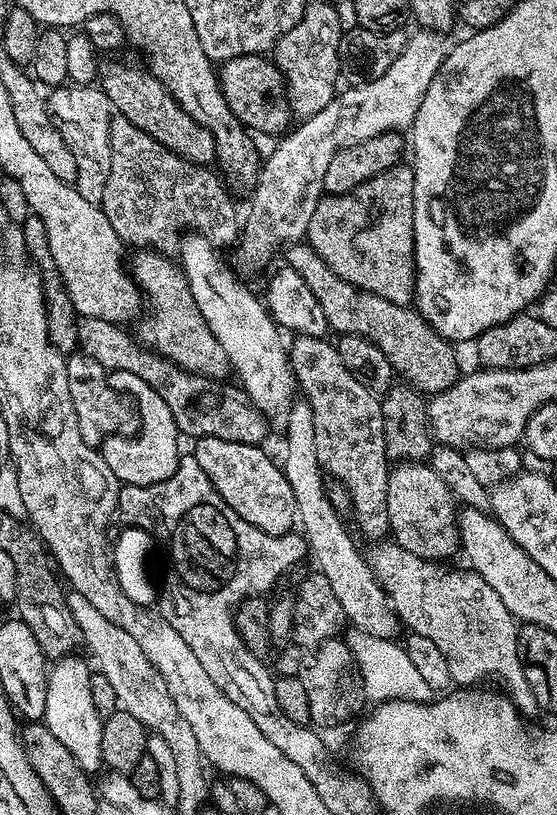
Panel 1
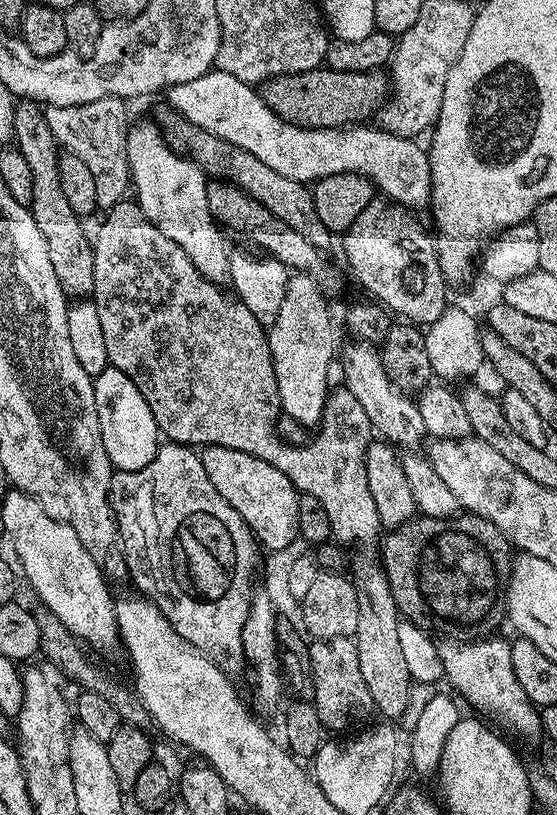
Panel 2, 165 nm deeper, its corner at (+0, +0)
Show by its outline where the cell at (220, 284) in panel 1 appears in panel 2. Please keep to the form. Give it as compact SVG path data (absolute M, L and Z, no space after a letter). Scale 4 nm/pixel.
M148 120L141 124L133 123L128 129L126 158L134 199L146 218L154 222L166 238L174 238L174 242L186 250L186 258L194 262L206 279L223 285L228 280L230 247L224 241L225 233L210 214L210 206L206 202L209 177L193 160L176 152L168 144L159 124Z

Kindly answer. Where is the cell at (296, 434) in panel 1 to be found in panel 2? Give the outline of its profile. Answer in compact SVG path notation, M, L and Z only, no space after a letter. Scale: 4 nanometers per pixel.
M303 274L289 275L282 310L278 310L278 318L267 329L281 413L294 418L309 430L315 429L324 417L330 391L328 371L332 368L332 355L338 352L328 304L329 297L312 278Z

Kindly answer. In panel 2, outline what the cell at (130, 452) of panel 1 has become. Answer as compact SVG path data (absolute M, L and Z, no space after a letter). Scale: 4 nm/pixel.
M109 367L102 370L92 381L94 386L94 406L98 406L98 426L102 434L102 446L106 446L106 454L110 458L113 469L117 472L137 472L155 458L156 451L160 449L162 437L160 428L154 422L154 414L150 414L150 406L146 406L146 398L142 398L142 390L122 374L122 370Z

